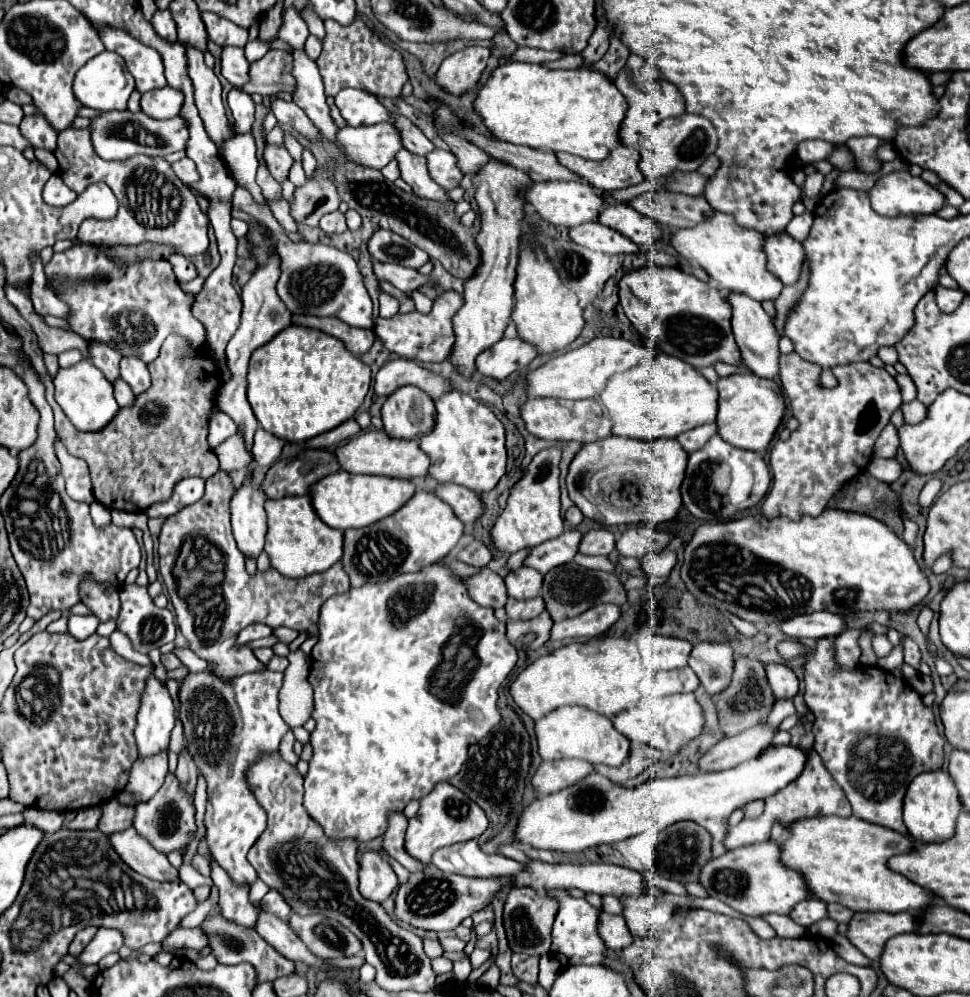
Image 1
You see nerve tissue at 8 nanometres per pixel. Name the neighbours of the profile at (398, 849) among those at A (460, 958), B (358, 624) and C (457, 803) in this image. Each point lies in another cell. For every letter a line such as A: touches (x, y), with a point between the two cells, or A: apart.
A: apart
B: touches (388, 820)
C: touches (407, 850)

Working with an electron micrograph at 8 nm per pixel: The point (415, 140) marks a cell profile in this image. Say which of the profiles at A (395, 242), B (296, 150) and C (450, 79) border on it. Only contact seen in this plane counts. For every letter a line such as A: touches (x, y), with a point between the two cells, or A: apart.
A: apart
B: apart
C: apart

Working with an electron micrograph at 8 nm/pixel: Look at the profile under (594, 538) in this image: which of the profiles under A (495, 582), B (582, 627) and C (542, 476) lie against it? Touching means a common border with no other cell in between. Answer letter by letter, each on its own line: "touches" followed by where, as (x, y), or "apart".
A: apart
B: apart
C: apart

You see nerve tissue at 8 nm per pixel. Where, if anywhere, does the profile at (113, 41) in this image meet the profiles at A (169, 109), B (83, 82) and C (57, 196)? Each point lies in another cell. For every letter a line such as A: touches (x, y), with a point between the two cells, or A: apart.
A: touches (154, 88)
B: touches (124, 64)
C: apart

